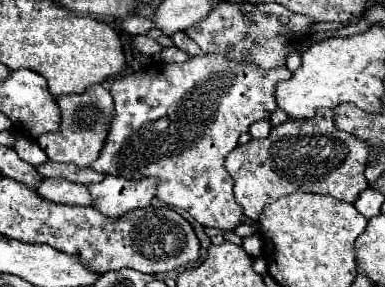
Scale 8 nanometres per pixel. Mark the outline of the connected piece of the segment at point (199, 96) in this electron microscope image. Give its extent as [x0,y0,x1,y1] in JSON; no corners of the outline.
[91,54,291,230]

